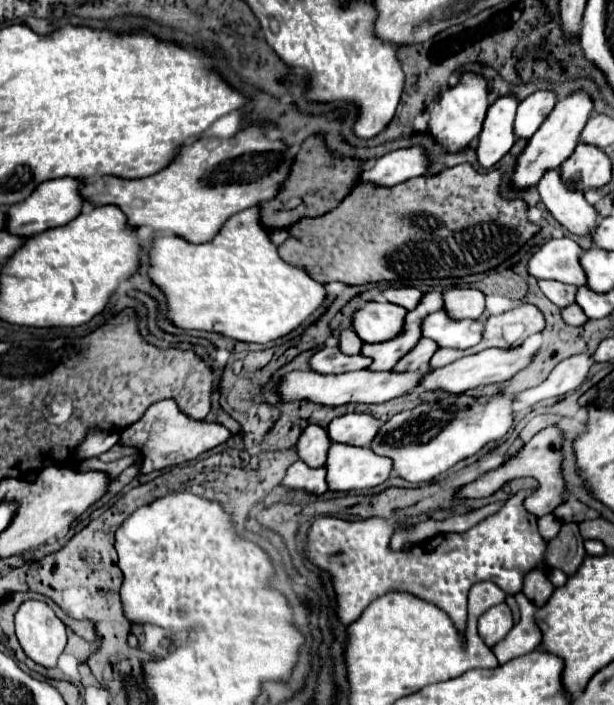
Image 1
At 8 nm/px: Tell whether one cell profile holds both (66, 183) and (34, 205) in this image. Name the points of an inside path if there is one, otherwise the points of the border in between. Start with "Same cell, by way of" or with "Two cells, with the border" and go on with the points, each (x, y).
Same cell, by way of (50, 196)

